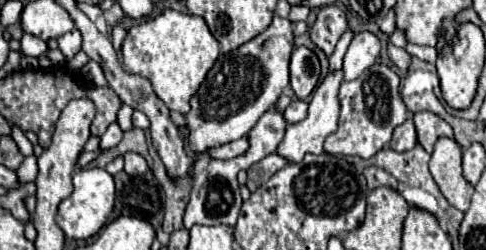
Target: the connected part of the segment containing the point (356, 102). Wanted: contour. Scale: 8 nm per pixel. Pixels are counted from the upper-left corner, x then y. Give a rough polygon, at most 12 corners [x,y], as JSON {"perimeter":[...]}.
{"perimeter":[[373,64],[339,86],[329,154],[371,158],[409,116],[399,76]]}

